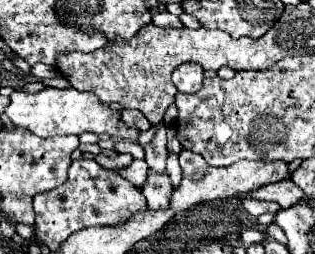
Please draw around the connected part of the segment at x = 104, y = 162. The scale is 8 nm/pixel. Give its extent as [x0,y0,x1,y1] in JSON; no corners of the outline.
[95,153,131,171]

